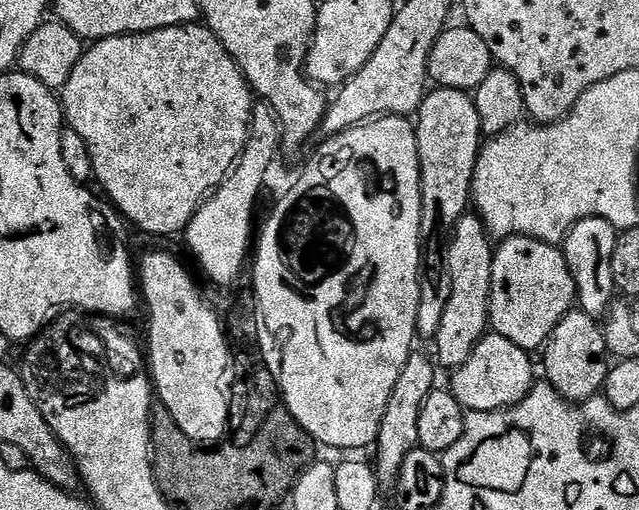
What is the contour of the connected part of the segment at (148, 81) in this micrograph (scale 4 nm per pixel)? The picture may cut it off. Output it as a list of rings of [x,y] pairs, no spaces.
[[[196,22],[194,24],[184,24],[181,28],[162,28],[156,32],[138,32],[135,36],[114,36],[108,40],[101,40],[92,43],[90,47],[83,53],[83,57],[77,62],[77,66],[73,68],[73,74],[69,74],[69,82],[65,82],[65,86],[61,90],[61,107],[63,109],[63,118],[66,127],[72,128],[81,136],[81,142],[85,142],[85,146],[89,148],[89,158],[91,159],[91,171],[94,179],[99,179],[101,187],[107,191],[107,196],[113,203],[119,207],[119,212],[131,224],[136,224],[143,232],[148,232],[151,236],[171,236],[174,232],[182,233],[187,227],[187,223],[195,217],[195,212],[202,206],[204,200],[223,183],[231,174],[231,169],[239,162],[240,156],[243,155],[244,148],[247,147],[247,138],[251,131],[251,114],[253,111],[253,93],[251,87],[247,85],[247,79],[241,74],[241,70],[229,58],[229,54],[221,46],[221,42],[210,30],[208,30],[202,23]]]

